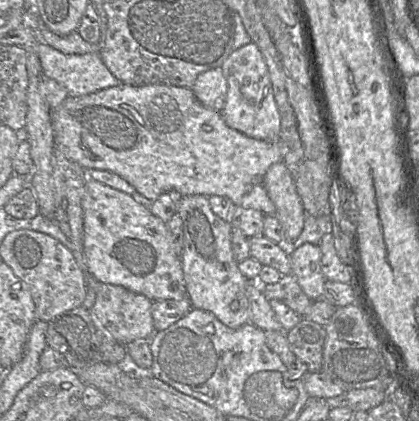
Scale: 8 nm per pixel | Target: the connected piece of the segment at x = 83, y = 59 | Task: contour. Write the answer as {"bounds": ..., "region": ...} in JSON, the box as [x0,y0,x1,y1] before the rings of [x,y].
{"bounds":[32,39,121,97],"region":[[[37,39],[32,46],[39,58],[43,77],[53,79],[63,85],[70,97],[84,96],[121,83],[104,64],[98,51],[86,54],[64,54],[41,39]]]}

